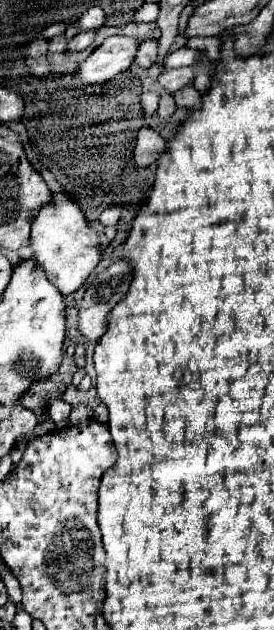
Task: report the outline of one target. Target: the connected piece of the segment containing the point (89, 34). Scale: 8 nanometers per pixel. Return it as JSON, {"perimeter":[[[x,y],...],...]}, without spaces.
{"perimeter":[[[82,31],[82,33],[78,33],[78,35],[68,43],[68,51],[82,51],[82,49],[86,49],[92,41],[94,41],[94,31]]]}

